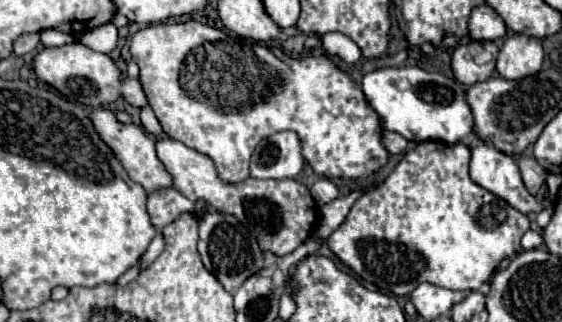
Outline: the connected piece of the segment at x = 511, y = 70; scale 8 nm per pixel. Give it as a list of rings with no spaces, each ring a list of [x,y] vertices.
[[[511,34],[497,58],[497,72],[507,80],[519,80],[541,70],[545,52],[535,36]]]

